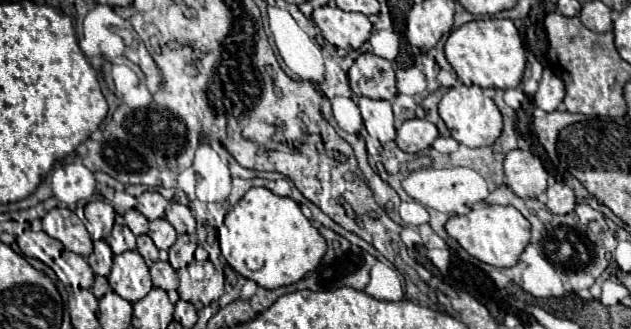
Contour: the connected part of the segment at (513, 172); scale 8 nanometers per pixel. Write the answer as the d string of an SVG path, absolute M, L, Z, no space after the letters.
M511 150L505 156L503 170L507 176L507 186L519 198L537 198L546 192L549 175L541 160L531 152Z

